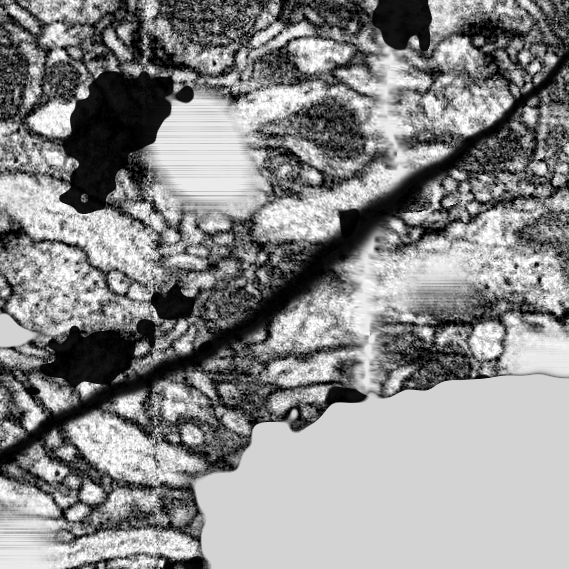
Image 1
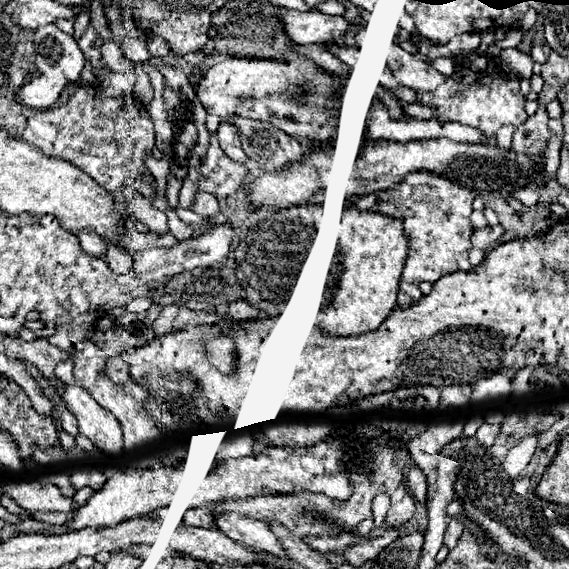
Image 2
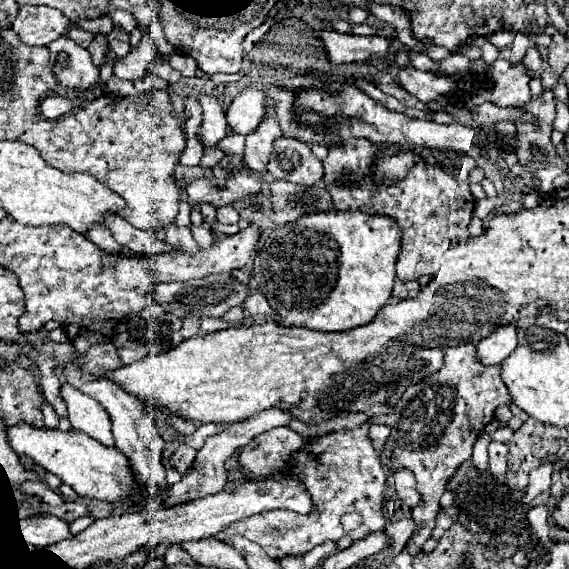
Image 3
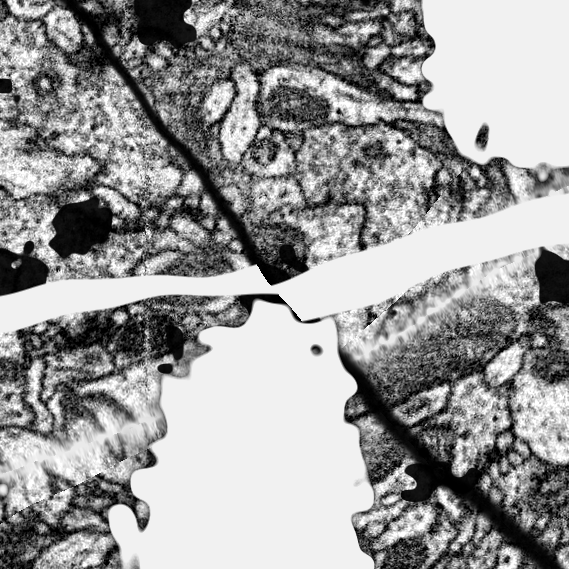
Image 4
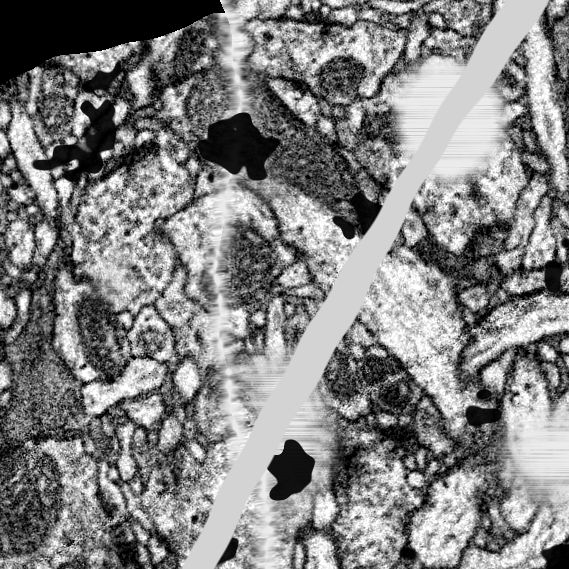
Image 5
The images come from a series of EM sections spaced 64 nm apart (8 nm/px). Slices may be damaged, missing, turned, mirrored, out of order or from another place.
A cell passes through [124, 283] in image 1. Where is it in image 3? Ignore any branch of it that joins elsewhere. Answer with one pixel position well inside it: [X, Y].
[100, 234]

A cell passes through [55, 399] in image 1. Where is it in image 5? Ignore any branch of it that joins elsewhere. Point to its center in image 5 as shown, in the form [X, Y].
[493, 374]

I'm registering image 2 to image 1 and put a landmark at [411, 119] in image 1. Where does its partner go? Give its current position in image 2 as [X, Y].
[415, 113]

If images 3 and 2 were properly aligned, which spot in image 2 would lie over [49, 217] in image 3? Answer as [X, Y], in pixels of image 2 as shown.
[31, 209]

